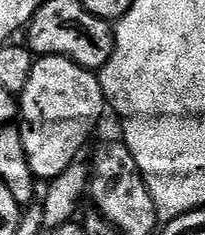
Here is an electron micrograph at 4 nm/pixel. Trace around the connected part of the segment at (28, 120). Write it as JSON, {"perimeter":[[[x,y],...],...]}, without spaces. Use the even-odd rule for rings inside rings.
{"perimeter":[[[65,57],[36,59],[26,87],[18,95],[18,128],[33,175],[38,179],[51,179],[62,175],[62,171],[66,171],[66,167],[73,165],[79,158],[76,156],[83,151],[88,136],[95,131],[103,113],[106,113],[104,92],[100,86],[100,78],[93,70],[83,69],[78,63]]]}

